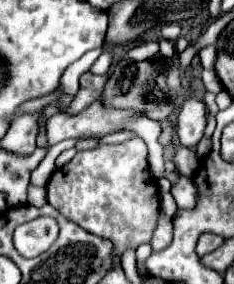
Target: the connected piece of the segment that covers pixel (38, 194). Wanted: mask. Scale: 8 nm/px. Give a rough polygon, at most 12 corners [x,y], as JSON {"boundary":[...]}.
{"boundary":[[29,188],[29,204],[45,206],[45,188]]}

